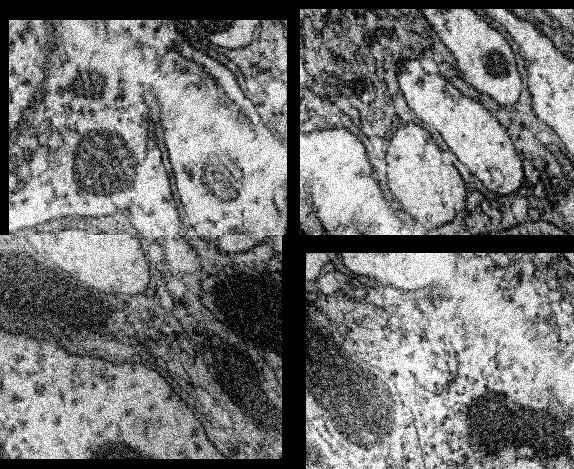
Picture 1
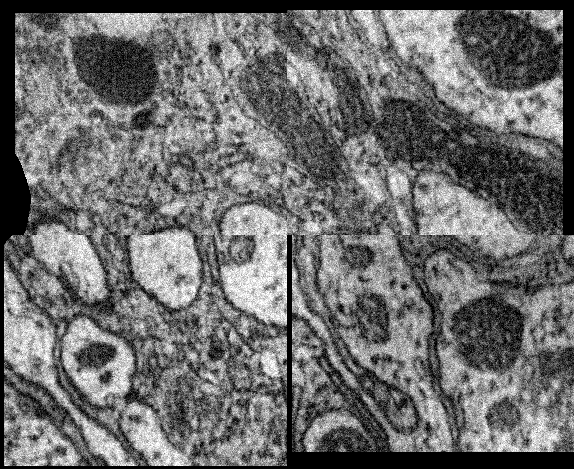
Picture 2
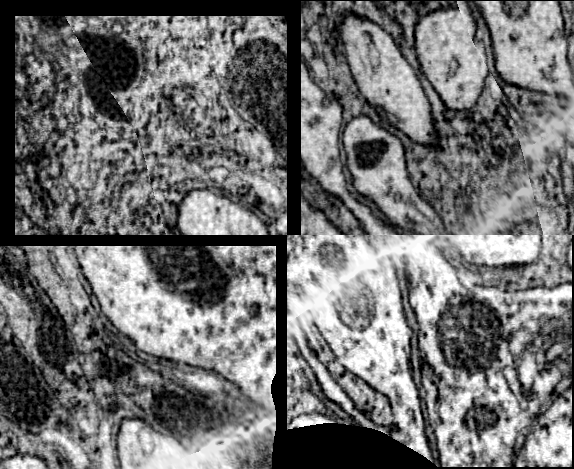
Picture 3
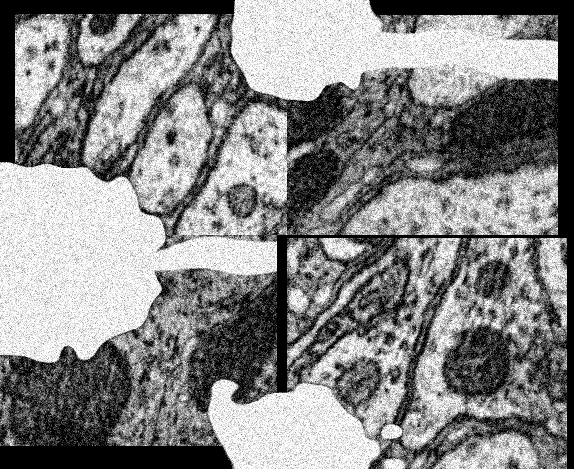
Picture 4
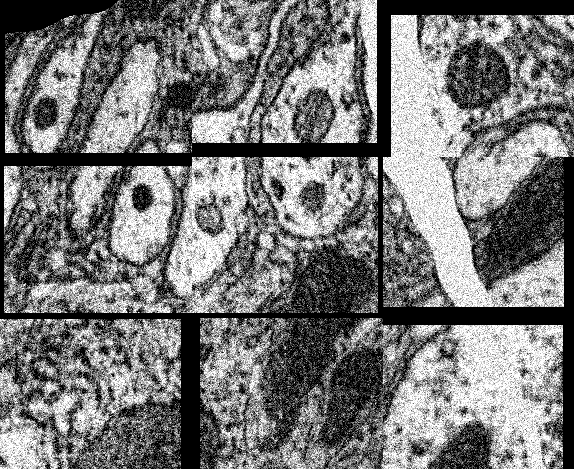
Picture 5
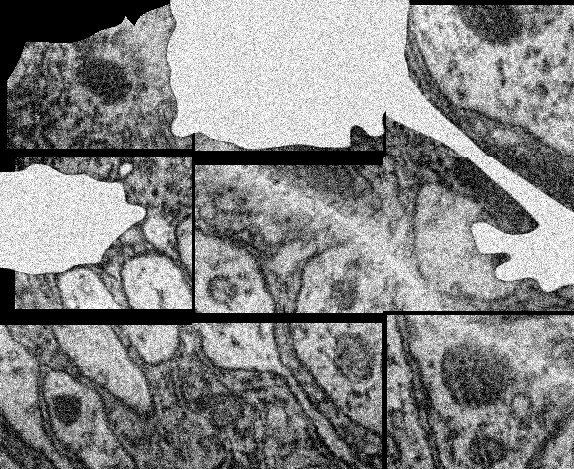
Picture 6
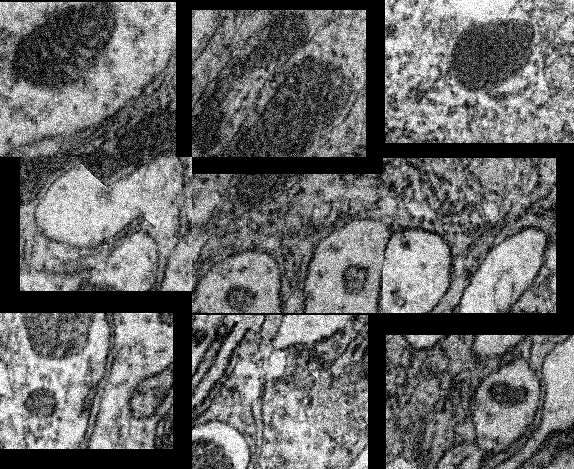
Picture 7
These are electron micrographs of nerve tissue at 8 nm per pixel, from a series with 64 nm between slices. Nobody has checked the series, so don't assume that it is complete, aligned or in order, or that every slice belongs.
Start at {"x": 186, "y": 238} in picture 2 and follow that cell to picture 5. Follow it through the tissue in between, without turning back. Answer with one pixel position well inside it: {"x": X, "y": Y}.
{"x": 140, "y": 229}

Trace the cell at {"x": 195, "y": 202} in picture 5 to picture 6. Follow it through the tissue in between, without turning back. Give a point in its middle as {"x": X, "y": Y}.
{"x": 240, "y": 334}

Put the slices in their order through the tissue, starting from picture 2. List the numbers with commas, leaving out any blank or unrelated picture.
2, 7, 3, 6, 1, 4, 5

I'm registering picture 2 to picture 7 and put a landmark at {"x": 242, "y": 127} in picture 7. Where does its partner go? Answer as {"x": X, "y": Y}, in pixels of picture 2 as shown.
{"x": 319, "y": 117}

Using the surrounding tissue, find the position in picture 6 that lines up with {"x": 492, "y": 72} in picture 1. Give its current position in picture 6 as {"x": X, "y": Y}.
{"x": 68, "y": 405}

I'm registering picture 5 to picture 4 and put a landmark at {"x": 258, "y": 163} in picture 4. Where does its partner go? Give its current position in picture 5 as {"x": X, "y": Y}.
{"x": 213, "y": 183}

